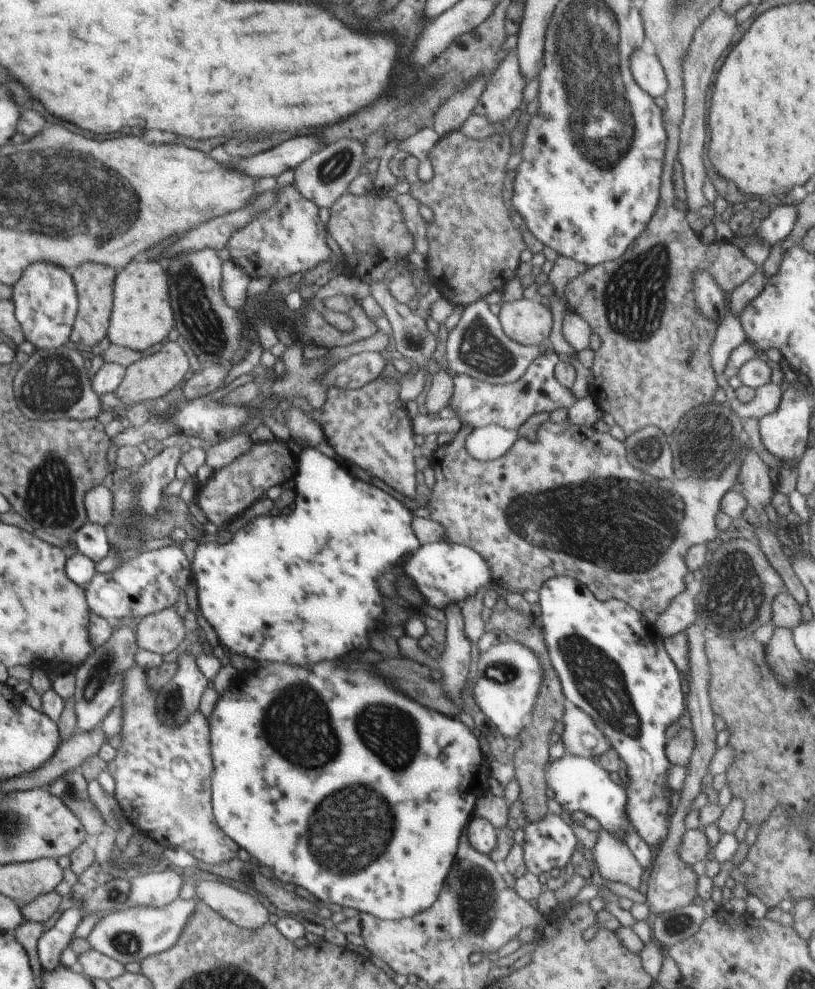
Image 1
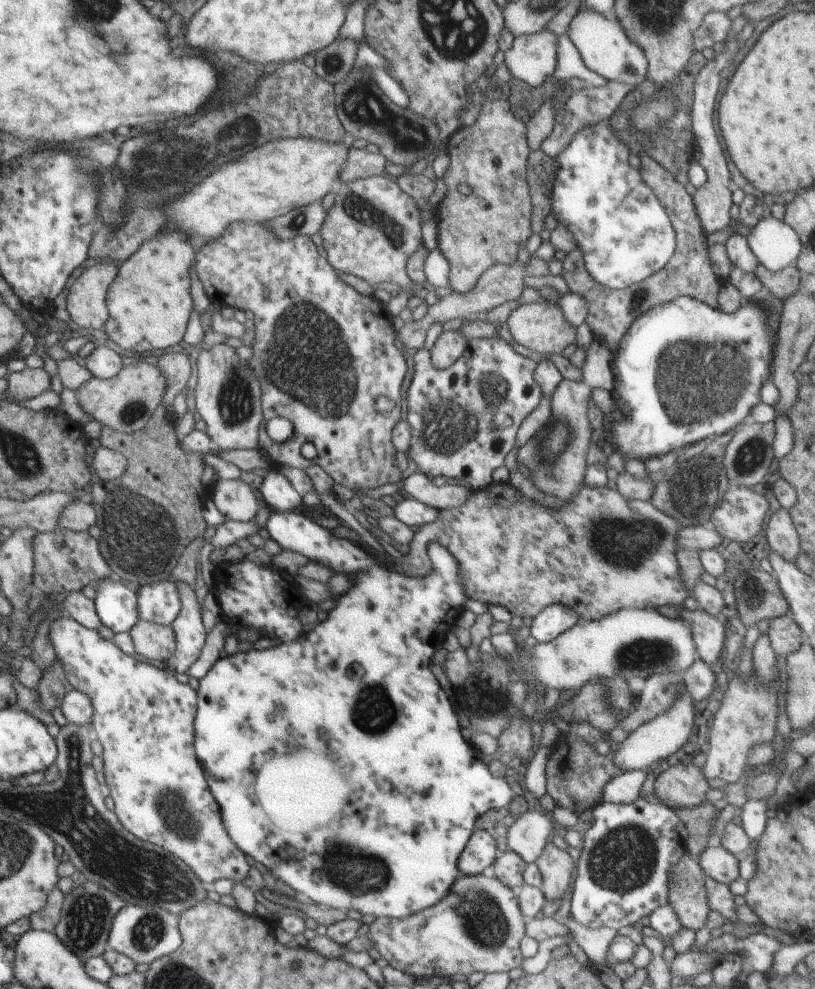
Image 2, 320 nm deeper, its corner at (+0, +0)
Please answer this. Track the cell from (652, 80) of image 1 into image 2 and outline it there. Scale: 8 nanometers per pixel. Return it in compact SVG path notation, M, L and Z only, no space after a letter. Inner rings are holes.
M582 9L571 20L567 35L580 53L585 67L607 81L640 84L646 78L648 63L645 52L626 34L616 16L603 15L594 9Z

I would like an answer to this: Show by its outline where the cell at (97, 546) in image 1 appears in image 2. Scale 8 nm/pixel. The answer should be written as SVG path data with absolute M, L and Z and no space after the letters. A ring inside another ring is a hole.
M112 572L99 581L94 599L98 618L112 632L129 632L140 620L137 595L127 587L115 582L122 579Z

